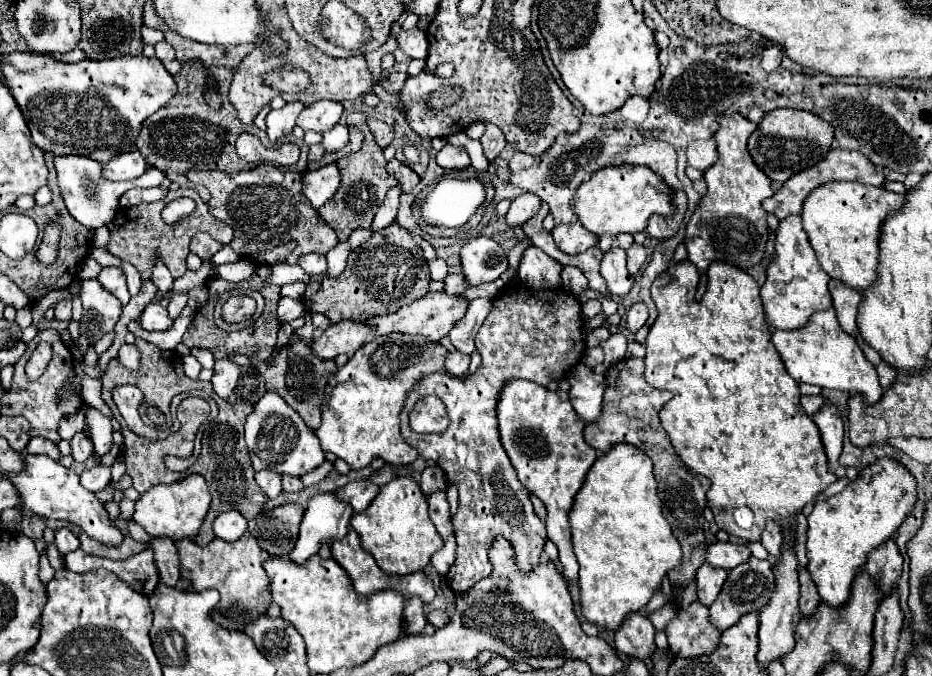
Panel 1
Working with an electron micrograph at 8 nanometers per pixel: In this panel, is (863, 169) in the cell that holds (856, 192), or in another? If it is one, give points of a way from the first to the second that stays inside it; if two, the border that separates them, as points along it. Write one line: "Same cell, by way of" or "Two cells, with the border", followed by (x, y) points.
Two cells, with the border (800, 215), (805, 198), (815, 188), (821, 187), (823, 184), (834, 182), (835, 180), (846, 180), (884, 187)

